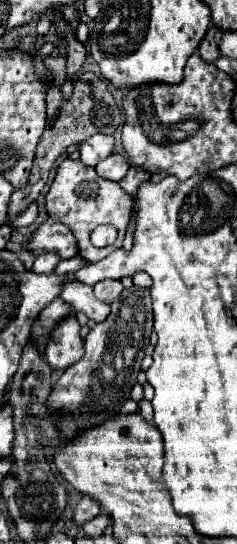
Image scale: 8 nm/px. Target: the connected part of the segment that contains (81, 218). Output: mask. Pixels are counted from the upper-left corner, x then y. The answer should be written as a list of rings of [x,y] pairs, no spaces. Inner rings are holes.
[[[63,160],[55,172],[53,184],[51,184],[45,198],[47,198],[49,216],[55,216],[57,220],[61,220],[63,224],[67,224],[71,228],[71,232],[79,244],[79,254],[87,262],[99,262],[105,256],[109,256],[113,250],[121,248],[125,232],[127,232],[127,224],[131,220],[133,200],[117,182],[111,182],[111,180],[97,176],[95,168],[81,164],[81,160]],[[99,224],[111,224],[119,232],[117,240],[107,248],[95,248],[89,240],[91,230]]]

